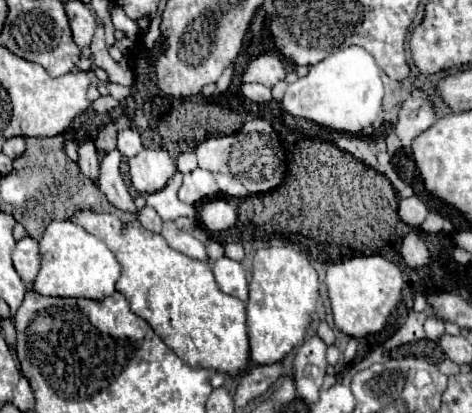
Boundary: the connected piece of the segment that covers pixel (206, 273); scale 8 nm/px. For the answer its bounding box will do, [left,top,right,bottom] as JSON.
[68,209,248,375]

